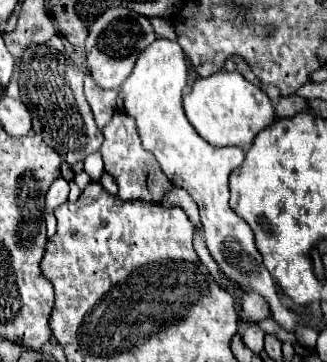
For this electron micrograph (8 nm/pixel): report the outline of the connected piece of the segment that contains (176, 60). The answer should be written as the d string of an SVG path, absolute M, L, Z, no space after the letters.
M157 38L139 54L133 72L123 82L117 98L117 108L137 120L137 130L141 134L143 146L155 154L163 174L173 184L185 188L197 202L207 248L219 264L221 272L227 278L233 278L233 282L241 282L241 286L249 286L249 290L261 294L265 302L269 302L273 320L287 332L295 332L295 328L301 324L301 316L281 304L277 286L269 270L265 270L263 258L255 248L249 224L239 218L229 206L229 174L237 166L241 166L245 152L237 146L215 148L195 132L181 106L181 92L185 84L187 62L183 58L181 46L177 42Z

